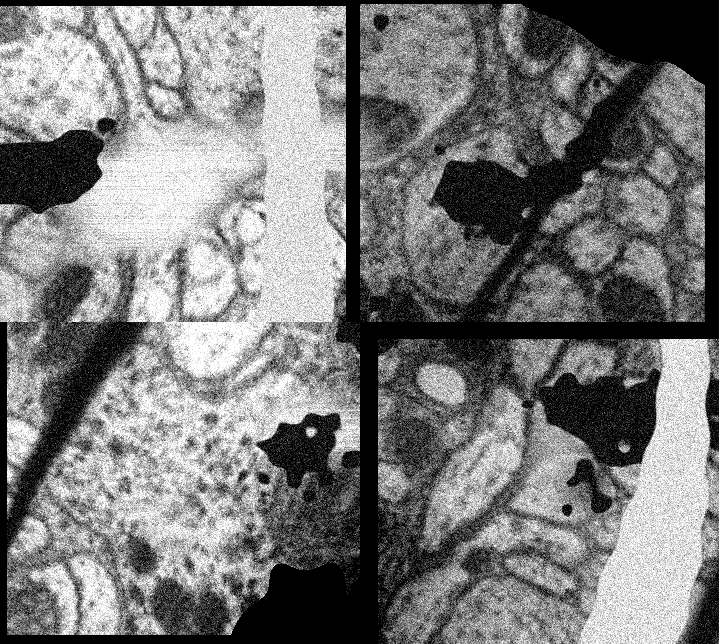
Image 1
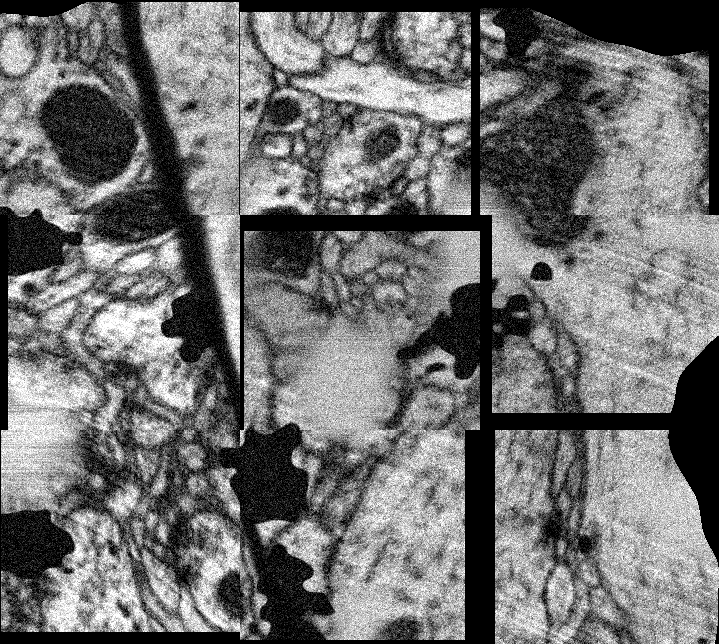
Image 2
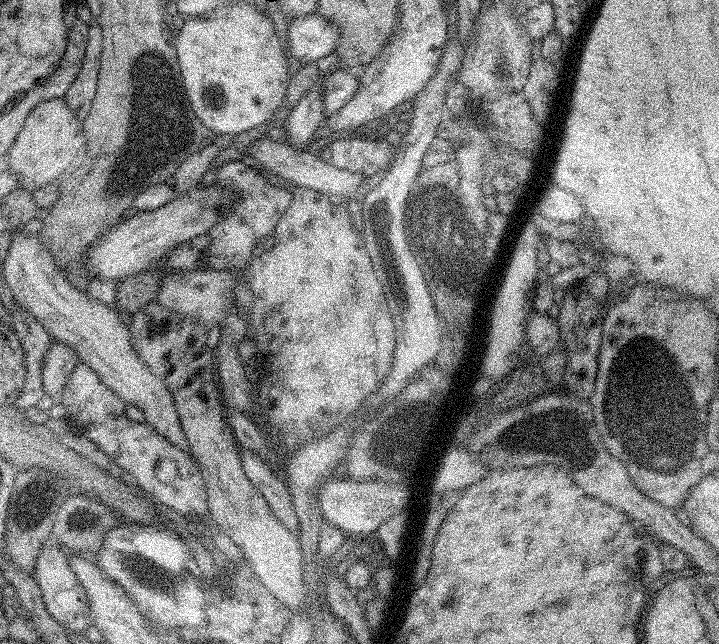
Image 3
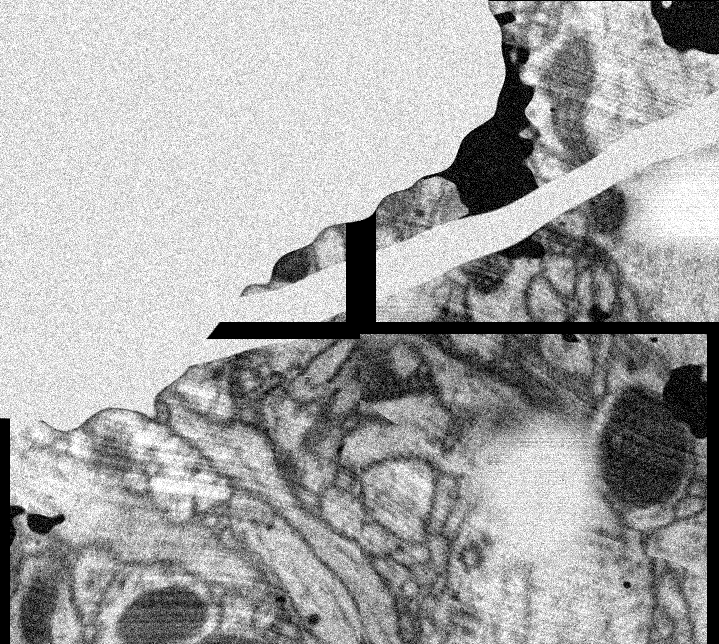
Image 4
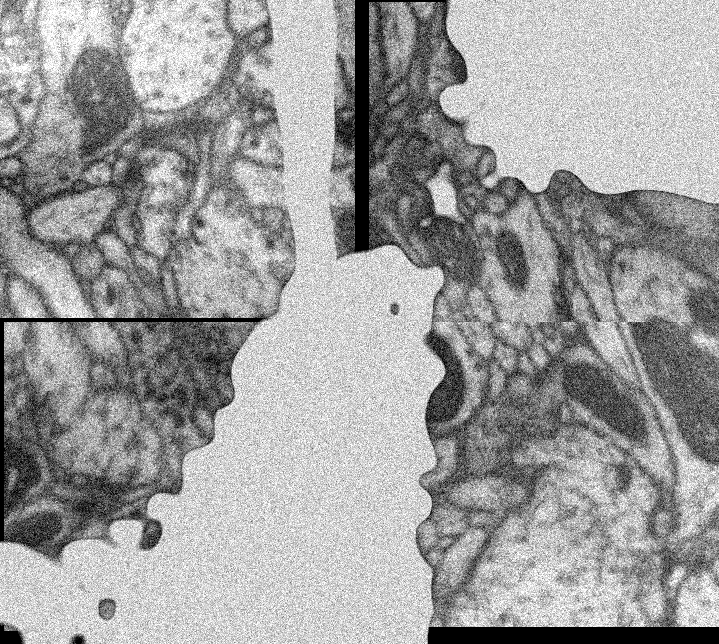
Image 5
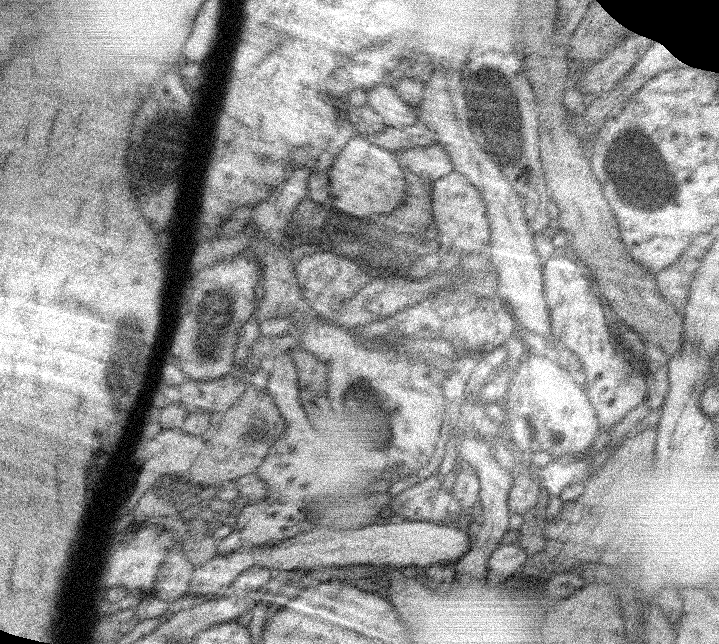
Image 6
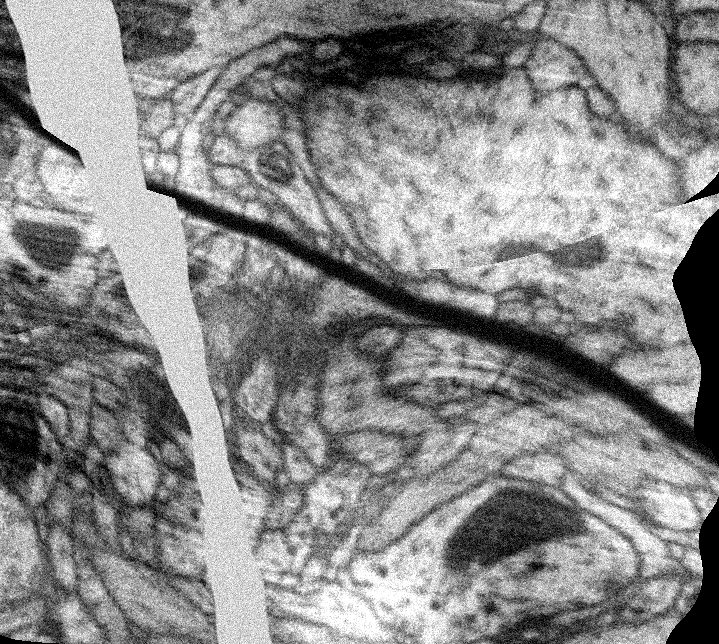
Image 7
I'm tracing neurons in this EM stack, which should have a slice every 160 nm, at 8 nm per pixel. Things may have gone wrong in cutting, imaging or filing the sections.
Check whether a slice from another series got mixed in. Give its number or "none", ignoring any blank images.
1

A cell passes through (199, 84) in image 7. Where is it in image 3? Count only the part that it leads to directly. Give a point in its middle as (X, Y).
(561, 205)

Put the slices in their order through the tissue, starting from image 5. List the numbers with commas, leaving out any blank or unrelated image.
5, 3, 4, 6, 7, 2

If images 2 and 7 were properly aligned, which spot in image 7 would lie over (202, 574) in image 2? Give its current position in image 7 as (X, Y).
(454, 391)

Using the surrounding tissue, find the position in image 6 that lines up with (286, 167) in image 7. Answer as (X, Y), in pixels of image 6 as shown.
(229, 282)

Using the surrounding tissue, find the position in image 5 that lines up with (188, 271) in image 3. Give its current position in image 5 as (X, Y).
(128, 246)

